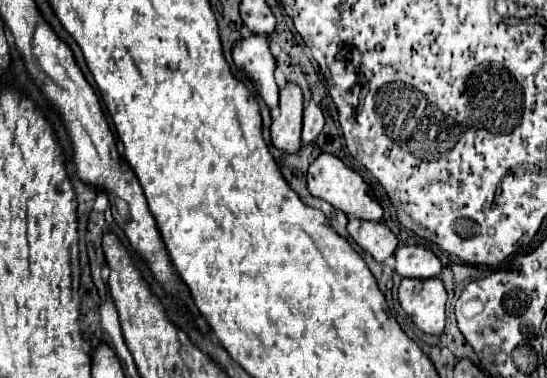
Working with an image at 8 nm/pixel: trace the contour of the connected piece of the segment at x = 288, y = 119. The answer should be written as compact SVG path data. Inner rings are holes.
M287 83L281 89L279 99L279 117L273 119L271 125L271 141L273 145L289 155L301 151L301 121L303 121L303 93L295 83Z

